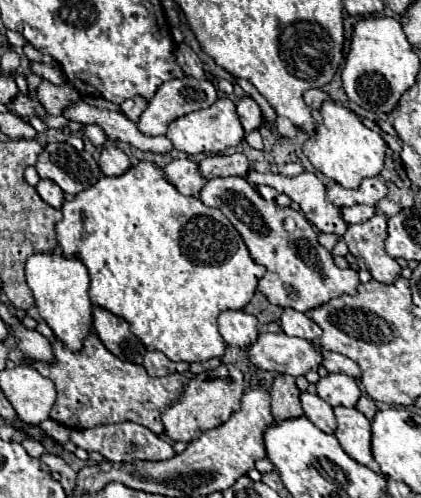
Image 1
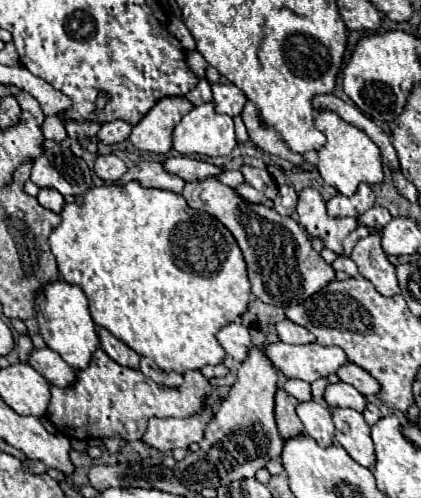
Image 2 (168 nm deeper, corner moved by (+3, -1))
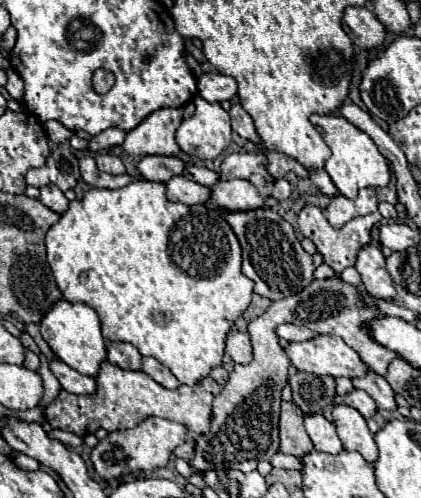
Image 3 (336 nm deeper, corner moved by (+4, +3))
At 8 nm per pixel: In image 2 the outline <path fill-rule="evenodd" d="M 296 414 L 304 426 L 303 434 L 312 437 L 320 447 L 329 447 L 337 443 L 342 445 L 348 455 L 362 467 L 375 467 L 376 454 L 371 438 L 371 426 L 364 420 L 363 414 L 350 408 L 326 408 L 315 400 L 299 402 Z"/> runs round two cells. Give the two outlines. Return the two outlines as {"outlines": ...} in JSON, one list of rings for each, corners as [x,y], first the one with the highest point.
{"outlines":[[[[310,400],[299,402],[296,406],[296,414],[304,426],[303,434],[312,437],[320,447],[329,447],[336,443],[331,408]]],[[[331,408],[332,420],[335,427],[335,442],[342,445],[356,463],[372,469],[376,464],[375,448],[371,438],[371,426],[364,420],[363,414],[350,408]]]]}

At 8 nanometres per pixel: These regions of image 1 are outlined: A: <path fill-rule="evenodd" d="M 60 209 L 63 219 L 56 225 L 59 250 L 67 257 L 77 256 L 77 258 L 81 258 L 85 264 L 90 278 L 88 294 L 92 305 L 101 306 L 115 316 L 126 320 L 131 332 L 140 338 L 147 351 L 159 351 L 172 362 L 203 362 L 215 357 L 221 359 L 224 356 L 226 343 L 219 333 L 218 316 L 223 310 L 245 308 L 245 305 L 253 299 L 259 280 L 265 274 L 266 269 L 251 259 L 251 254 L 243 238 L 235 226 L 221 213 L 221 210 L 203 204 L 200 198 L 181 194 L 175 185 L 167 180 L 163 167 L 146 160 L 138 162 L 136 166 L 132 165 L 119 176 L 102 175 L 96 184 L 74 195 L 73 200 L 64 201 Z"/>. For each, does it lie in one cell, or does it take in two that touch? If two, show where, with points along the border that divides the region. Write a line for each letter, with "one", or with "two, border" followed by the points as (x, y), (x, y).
A: one

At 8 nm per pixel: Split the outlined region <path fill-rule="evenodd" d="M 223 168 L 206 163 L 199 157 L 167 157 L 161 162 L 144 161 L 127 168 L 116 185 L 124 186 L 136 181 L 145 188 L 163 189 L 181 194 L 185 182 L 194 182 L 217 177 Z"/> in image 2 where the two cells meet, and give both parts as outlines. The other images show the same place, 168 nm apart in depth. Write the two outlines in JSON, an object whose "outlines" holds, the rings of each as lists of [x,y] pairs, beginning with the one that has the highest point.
{"outlines":[[[[179,156],[167,157],[161,160],[166,172],[180,177],[185,182],[194,182],[217,177],[223,168],[206,163],[199,157]]],[[[152,161],[140,162],[131,169],[127,168],[126,173],[115,184],[124,186],[130,181],[136,181],[145,188],[163,189],[179,194],[181,194],[185,185],[185,181],[180,177],[166,172],[161,162]]]]}

